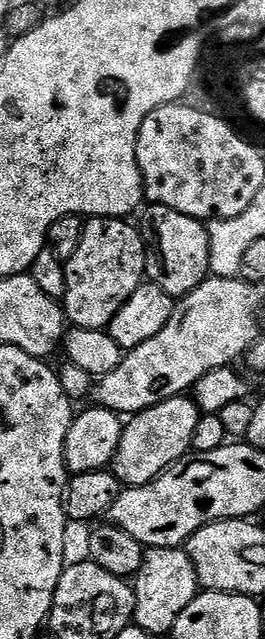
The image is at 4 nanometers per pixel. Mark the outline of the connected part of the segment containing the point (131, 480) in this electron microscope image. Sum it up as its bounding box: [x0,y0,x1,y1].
[110,397,201,487]

